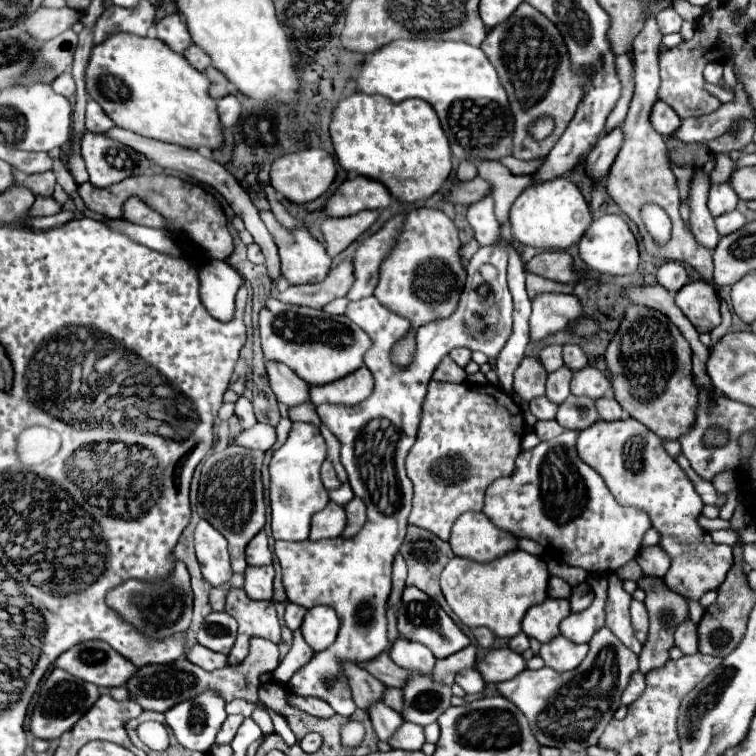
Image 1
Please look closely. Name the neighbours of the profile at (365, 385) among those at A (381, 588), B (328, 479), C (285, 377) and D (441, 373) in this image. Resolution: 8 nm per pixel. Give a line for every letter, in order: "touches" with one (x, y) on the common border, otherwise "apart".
A: touches (358, 402)
B: apart
C: touches (310, 394)
D: apart

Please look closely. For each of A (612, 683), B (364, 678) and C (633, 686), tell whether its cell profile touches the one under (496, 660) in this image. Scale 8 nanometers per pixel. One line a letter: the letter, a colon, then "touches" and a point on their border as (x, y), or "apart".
A: touches (513, 677)
B: apart
C: apart

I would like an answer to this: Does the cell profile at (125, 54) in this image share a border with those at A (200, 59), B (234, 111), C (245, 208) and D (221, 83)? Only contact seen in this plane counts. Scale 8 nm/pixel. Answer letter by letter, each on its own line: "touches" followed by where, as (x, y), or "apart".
A: touches (191, 64)
B: touches (218, 116)
C: touches (155, 139)
D: touches (209, 86)

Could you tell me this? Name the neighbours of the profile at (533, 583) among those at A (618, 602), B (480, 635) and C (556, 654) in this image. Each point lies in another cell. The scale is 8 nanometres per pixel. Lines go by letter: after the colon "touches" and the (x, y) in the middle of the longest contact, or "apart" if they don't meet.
A: apart
B: touches (489, 630)
C: apart

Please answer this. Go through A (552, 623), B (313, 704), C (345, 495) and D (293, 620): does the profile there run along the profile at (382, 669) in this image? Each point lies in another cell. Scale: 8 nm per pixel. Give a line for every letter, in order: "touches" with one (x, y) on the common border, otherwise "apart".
A: apart
B: apart
C: apart
D: apart

